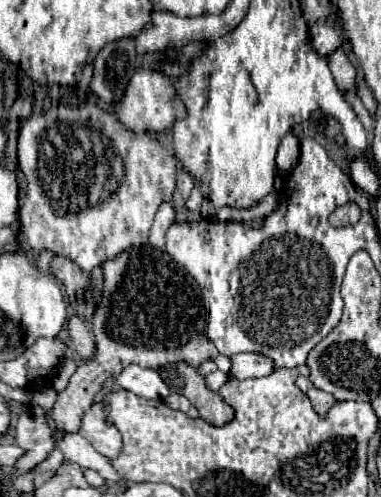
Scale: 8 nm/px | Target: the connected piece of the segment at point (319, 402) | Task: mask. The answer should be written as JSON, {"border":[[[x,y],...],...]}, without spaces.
{"border":[[[299,377],[296,381],[297,387],[309,396],[313,408],[319,412],[319,414],[325,414],[333,404],[335,404],[335,398],[331,394],[325,394],[323,390],[317,390],[310,381],[305,381],[305,378]]]}

